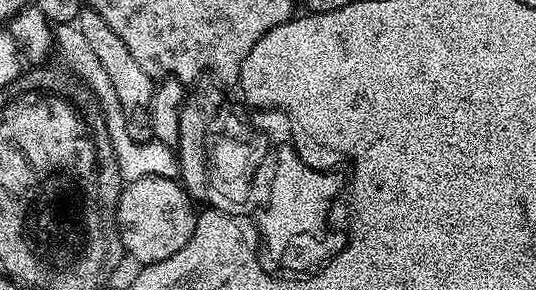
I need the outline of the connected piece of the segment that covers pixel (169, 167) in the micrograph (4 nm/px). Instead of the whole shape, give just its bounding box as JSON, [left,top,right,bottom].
[53,24,178,179]

